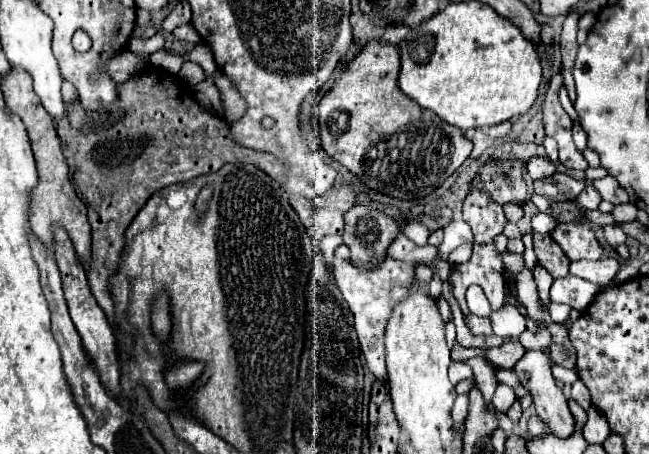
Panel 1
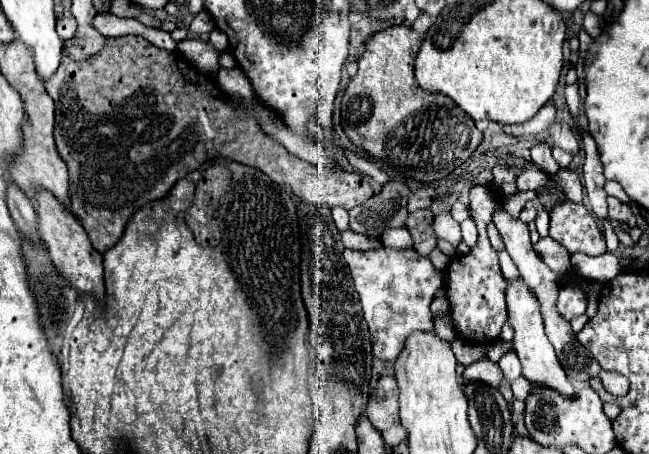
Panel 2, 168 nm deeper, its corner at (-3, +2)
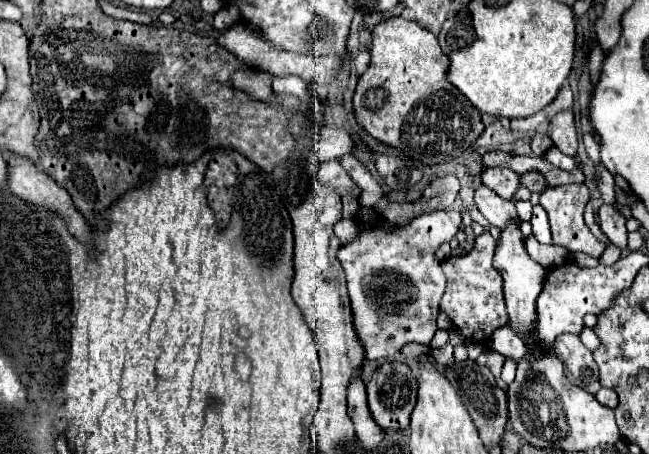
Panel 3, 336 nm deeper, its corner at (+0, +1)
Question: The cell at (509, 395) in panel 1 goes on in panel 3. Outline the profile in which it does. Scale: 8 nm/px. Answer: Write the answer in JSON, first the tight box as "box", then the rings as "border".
{"box":[492,325,528,363],"border":[[[504,325],[492,333],[492,349],[498,351],[500,355],[504,355],[506,359],[512,359],[514,363],[522,361],[524,355],[528,355],[524,341],[520,341],[520,337],[516,337],[516,333],[512,333],[510,325]]]}

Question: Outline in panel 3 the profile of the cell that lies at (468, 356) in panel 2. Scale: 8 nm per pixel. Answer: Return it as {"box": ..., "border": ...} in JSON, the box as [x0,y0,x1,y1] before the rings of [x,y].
{"box":[434,343,454,365],"border":[[[446,343],[444,347],[440,347],[440,349],[436,349],[434,351],[434,359],[436,359],[436,363],[438,365],[452,365],[452,361],[454,361],[454,347],[450,345],[450,343]]]}

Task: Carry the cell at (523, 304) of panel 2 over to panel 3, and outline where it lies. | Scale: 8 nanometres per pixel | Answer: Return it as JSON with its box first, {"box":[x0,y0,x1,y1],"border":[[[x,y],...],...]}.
{"box":[494,225,546,357],"border":[[[510,225],[500,235],[500,241],[498,241],[498,247],[496,247],[496,255],[494,255],[494,267],[498,269],[498,273],[504,279],[504,299],[506,307],[508,307],[510,327],[526,343],[528,353],[532,353],[536,357],[542,357],[546,351],[540,345],[538,331],[536,331],[536,323],[538,323],[538,319],[536,319],[538,317],[536,315],[536,299],[538,299],[538,295],[542,291],[546,269],[528,257],[518,225]]]}

